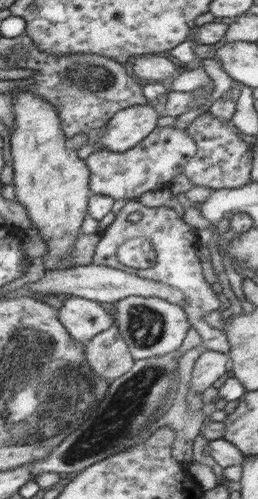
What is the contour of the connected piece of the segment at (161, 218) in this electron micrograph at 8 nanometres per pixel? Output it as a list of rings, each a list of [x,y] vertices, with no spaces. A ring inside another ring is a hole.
[[[131,199],[125,204],[125,207],[116,214],[115,221],[105,229],[105,233],[100,238],[94,251],[94,265],[105,265],[125,271],[129,274],[139,277],[159,281],[163,285],[170,286],[171,289],[179,289],[185,295],[185,306],[183,310],[187,313],[190,326],[193,327],[201,336],[203,350],[211,350],[222,354],[230,353],[230,344],[228,338],[223,332],[217,328],[213,328],[207,324],[206,319],[211,312],[219,309],[220,301],[213,290],[209,288],[207,280],[201,269],[201,262],[197,257],[197,248],[201,245],[198,238],[198,230],[186,224],[184,220],[179,218],[177,212],[171,207],[165,205],[160,208],[149,208],[143,206],[138,199]],[[130,213],[141,213],[142,218],[137,223],[129,222],[128,215]],[[133,237],[147,237],[153,247],[155,247],[155,264],[151,268],[136,269],[125,266],[119,262],[117,258],[117,247]]]

